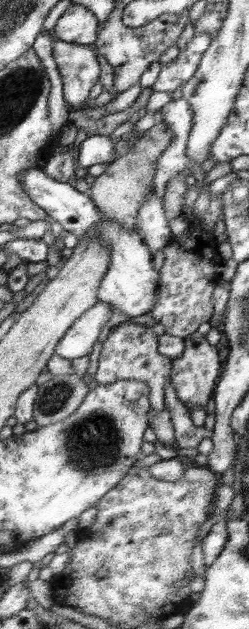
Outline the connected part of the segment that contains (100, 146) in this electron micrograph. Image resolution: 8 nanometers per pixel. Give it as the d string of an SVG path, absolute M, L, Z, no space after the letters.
M94 134L80 137L78 155L81 167L92 167L102 163L112 163L116 159L116 150L109 136Z

